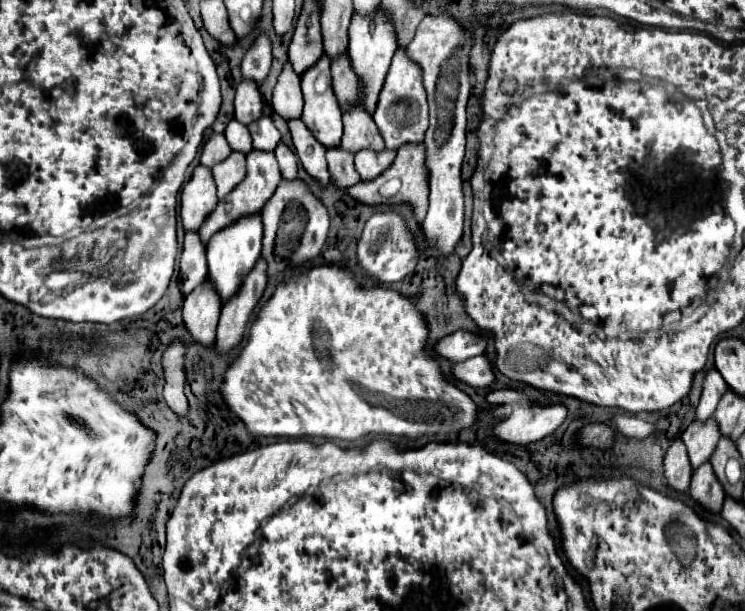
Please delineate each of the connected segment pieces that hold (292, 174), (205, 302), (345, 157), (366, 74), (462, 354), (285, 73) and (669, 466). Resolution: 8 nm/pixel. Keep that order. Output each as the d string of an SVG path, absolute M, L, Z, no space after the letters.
M280 142L274 154L276 154L278 166L280 166L282 178L284 178L284 180L294 180L294 178L296 178L296 166L298 166L298 160L296 160L294 152Z
M206 280L186 300L182 308L182 322L190 332L192 340L204 348L210 348L216 338L216 326L220 316L220 300Z
M330 148L326 152L328 160L328 172L330 172L330 182L336 188L350 188L360 182L358 172L354 170L354 154L340 150L340 148Z
M378 10L374 18L362 18L362 16L354 16L352 18L348 58L350 58L352 70L358 76L358 90L364 96L364 100L362 100L364 110L368 110L370 116L376 110L378 94L380 94L380 88L382 88L384 78L388 74L390 60L392 60L394 52L396 52L396 30L394 30L390 18L386 18L386 14L382 10Z
M458 330L458 332L438 340L434 350L436 350L438 356L442 356L442 358L446 358L450 362L462 362L462 360L474 358L478 354L484 354L486 342L488 340L482 338L482 336Z
M290 64L284 66L278 84L274 88L272 108L278 116L282 116L286 122L296 120L302 116L302 92L300 92L300 78L292 70Z
M674 440L674 444L668 448L666 458L664 458L664 476L666 482L672 490L676 492L688 492L690 488L690 476L692 476L692 468L690 468L690 460L686 456L686 448L682 444L682 440Z

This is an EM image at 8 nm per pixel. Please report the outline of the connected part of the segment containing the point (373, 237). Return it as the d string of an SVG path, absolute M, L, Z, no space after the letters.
M378 212L366 222L366 228L356 248L356 258L358 258L358 266L372 280L380 284L392 284L402 280L406 274L410 274L416 268L420 252L414 246L410 230L396 212Z

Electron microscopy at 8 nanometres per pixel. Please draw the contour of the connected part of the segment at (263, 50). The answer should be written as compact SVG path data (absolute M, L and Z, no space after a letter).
M262 34L256 38L254 46L246 52L242 60L242 76L246 80L254 80L260 86L270 72L270 62L272 62L270 40L266 34Z

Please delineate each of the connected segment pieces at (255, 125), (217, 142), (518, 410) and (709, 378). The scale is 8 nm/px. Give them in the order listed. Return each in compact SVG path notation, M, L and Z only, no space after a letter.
M262 116L260 120L252 122L252 128L248 128L252 134L252 146L254 150L262 152L274 152L276 144L280 142L280 134L272 122L272 118Z
M212 136L204 148L202 148L202 156L200 156L200 164L206 168L212 168L216 164L220 164L220 160L226 160L232 154L228 142L224 136Z
M494 390L486 396L488 404L492 406L500 406L500 404L510 404L512 406L512 414L502 418L494 428L492 428L492 434L504 442L510 442L510 444L530 444L530 442L536 442L536 440L542 440L544 436L552 434L566 418L566 408L560 406L560 404L554 404L554 406L548 406L548 404L538 404L538 402L530 402L522 392L518 390Z
M710 370L704 378L704 390L702 390L702 398L696 410L696 420L704 422L708 418L712 418L712 412L716 410L720 396L724 396L724 392L728 390L728 384L724 382L724 378L720 376L718 370Z

